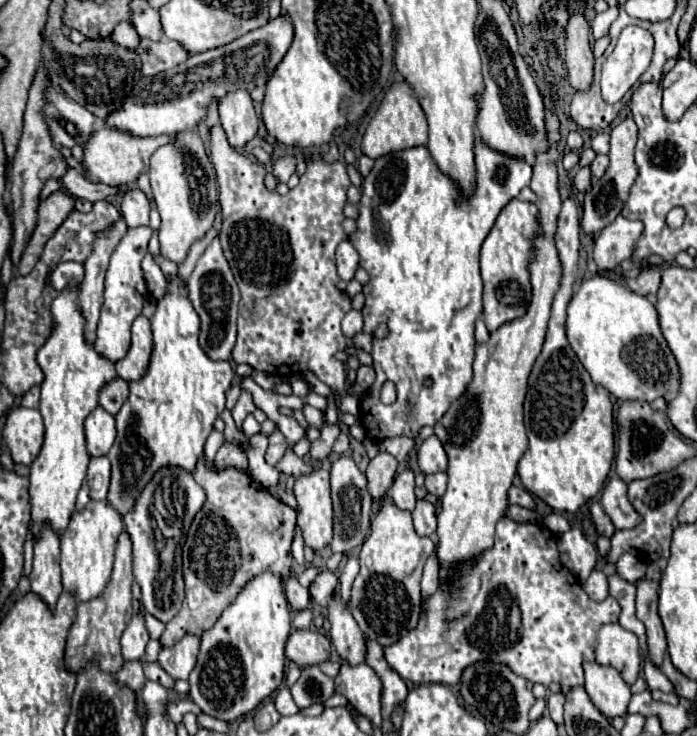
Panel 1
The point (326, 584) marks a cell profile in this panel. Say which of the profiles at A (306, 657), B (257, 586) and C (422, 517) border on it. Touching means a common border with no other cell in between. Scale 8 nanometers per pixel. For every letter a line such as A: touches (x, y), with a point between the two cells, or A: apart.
A: apart
B: apart
C: apart

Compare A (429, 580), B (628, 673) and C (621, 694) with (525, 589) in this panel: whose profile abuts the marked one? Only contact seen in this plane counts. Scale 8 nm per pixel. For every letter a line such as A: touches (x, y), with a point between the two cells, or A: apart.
A: touches (436, 584)
B: touches (598, 633)
C: touches (583, 669)

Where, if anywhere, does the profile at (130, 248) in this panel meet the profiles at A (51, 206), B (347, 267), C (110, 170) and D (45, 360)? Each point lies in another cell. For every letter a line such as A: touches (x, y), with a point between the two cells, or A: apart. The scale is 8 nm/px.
A: apart
B: apart
C: apart
D: touches (102, 353)

